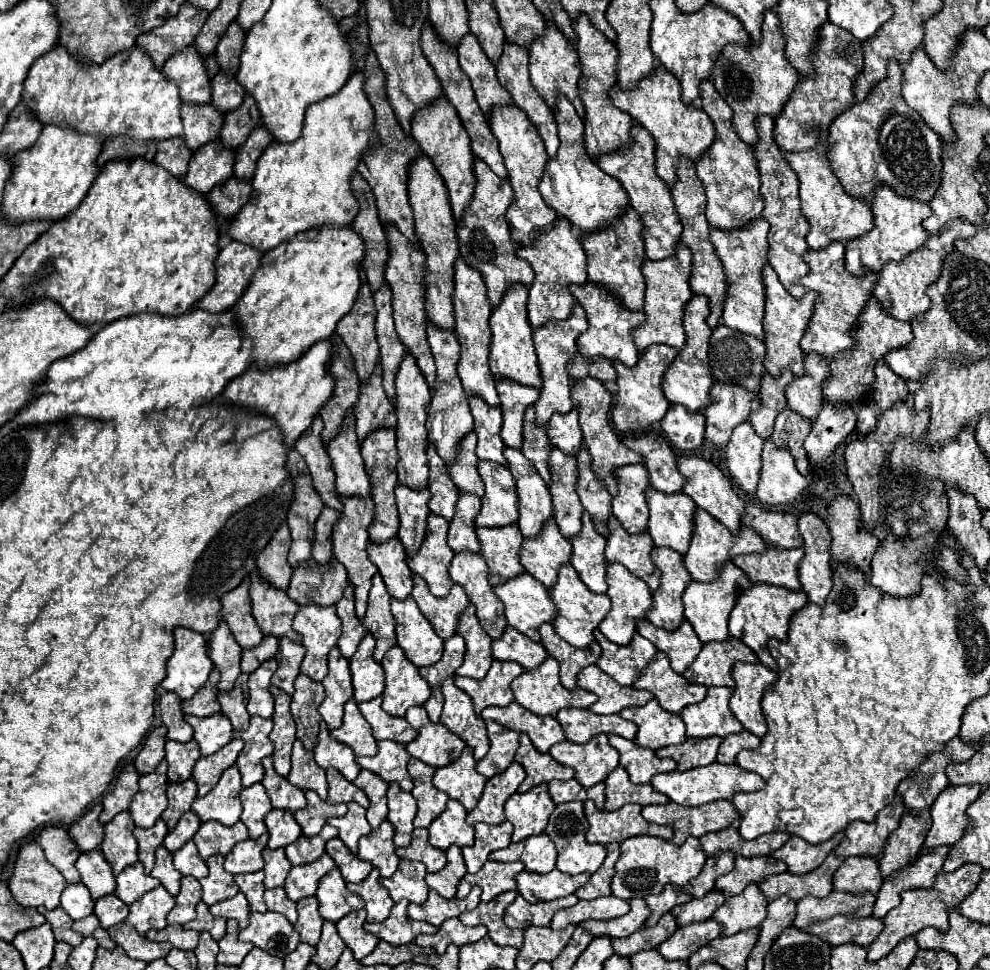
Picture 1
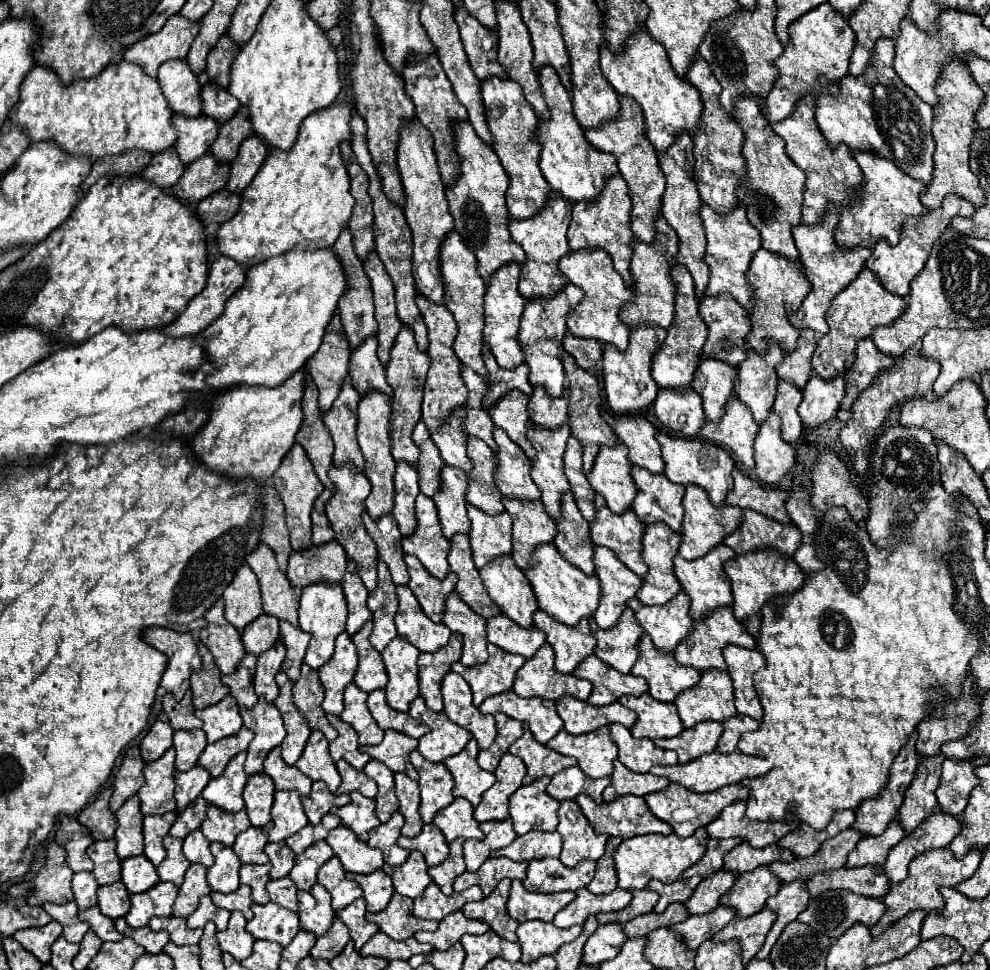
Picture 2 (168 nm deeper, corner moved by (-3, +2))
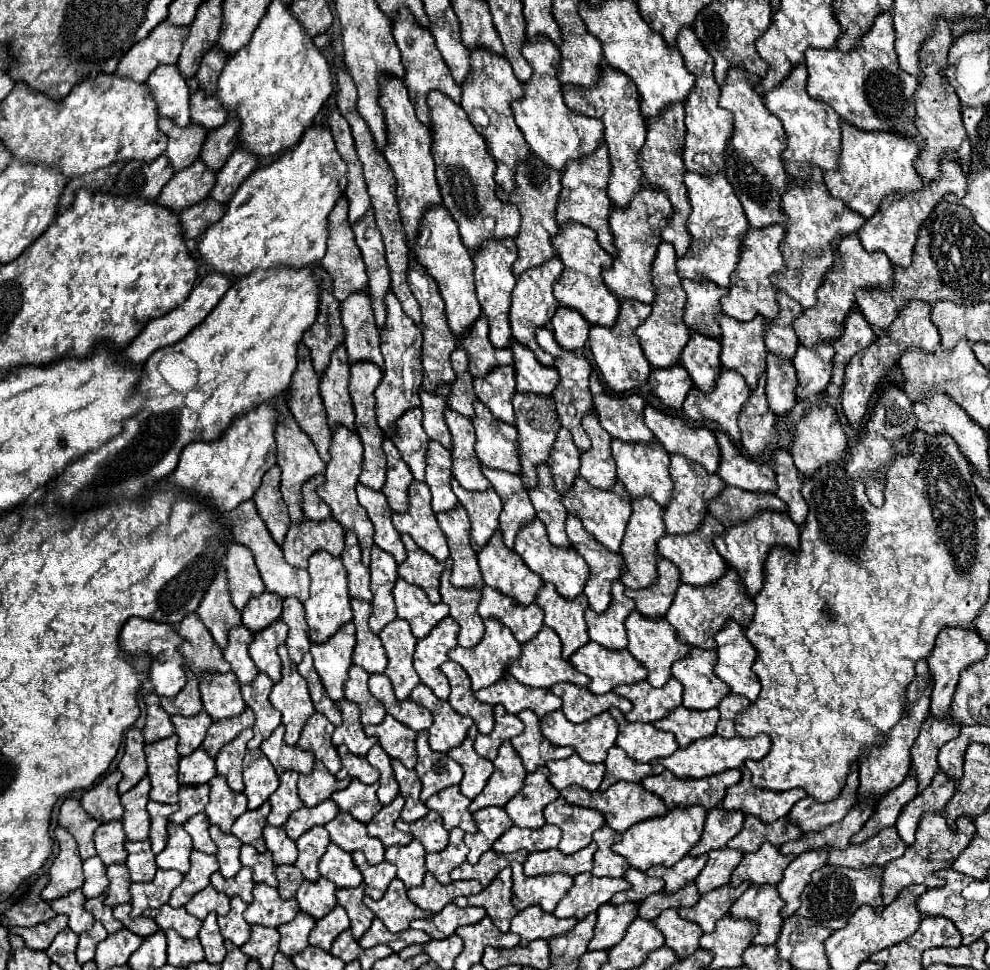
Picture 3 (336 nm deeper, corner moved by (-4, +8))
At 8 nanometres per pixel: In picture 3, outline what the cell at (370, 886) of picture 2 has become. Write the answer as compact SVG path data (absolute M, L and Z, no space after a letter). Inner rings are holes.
M361 851L353 853L353 863L363 873L363 881L365 881L365 887L367 887L365 893L371 899L381 899L383 893L387 891L389 883L395 879L395 873L397 873L395 865L391 865L389 861L383 861L379 865L369 865Z

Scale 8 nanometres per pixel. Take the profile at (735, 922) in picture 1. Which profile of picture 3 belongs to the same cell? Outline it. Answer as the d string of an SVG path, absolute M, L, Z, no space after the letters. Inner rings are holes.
M763 843L759 851L747 853L731 875L733 887L749 881L751 885L777 885L783 879L783 871L793 861L793 855L781 855L777 847Z

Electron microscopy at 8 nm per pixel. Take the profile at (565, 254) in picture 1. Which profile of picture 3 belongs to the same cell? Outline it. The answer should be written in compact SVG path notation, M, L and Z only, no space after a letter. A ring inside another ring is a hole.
M531 153L527 161L521 161L517 165L515 181L517 181L515 193L503 193L503 189L497 189L497 197L503 203L513 203L519 209L519 215L521 215L521 233L515 239L519 257L513 265L513 275L519 277L527 269L539 267L539 265L557 257L557 253L551 245L551 237L555 237L555 233L559 231L559 225L557 225L557 219L555 219L555 209L557 209L559 193L561 193L561 173L551 169L549 165L545 165L539 157L535 157Z

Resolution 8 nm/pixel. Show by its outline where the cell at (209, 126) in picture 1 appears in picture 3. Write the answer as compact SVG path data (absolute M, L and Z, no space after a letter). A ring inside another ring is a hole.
M167 117L159 119L159 129L169 137L169 145L165 153L171 165L175 167L175 171L189 167L199 157L201 147L207 139L207 129L203 129L201 125L179 127Z

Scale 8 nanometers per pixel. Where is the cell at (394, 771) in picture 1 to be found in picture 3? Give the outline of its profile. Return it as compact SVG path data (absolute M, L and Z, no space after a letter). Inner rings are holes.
M385 715L383 723L365 727L365 733L377 737L383 751L391 759L399 759L407 769L415 769L415 763L417 763L415 737L417 737L417 733L413 729L399 723L391 715Z

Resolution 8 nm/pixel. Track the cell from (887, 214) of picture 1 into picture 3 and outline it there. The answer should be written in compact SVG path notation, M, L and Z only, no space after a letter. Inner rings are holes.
M843 123L841 131L841 165L837 171L825 173L825 185L831 197L845 201L851 211L861 213L865 219L871 219L879 211L883 197L891 193L915 193L923 189L923 181L915 171L919 149L913 141L893 133L865 133L847 123Z

